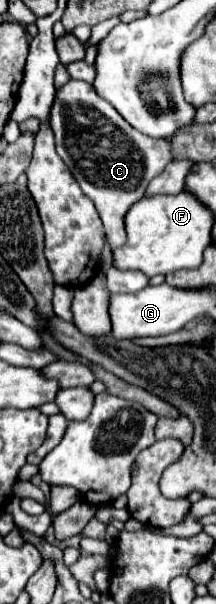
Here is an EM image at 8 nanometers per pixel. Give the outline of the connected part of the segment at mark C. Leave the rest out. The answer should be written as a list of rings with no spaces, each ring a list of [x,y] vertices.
[[[70,79],[56,91],[50,127],[56,137],[58,155],[100,213],[110,249],[122,247],[126,243],[126,211],[144,197],[148,183],[174,159],[170,155],[170,139],[152,139],[138,133],[90,83],[76,79]]]

